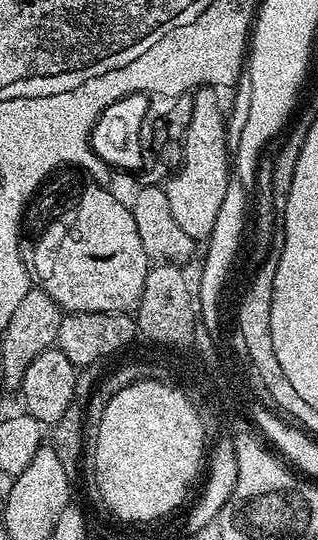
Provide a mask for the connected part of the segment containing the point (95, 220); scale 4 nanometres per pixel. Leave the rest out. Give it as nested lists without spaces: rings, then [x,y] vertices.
[[[104,186],[100,192],[87,192],[87,200],[83,200],[83,208],[79,208],[79,224],[75,224],[75,232],[63,240],[55,268],[43,276],[38,287],[43,288],[64,313],[130,313],[145,290],[148,271],[145,246],[141,246],[137,222],[133,222],[130,207],[122,204],[111,193],[110,187]]]

